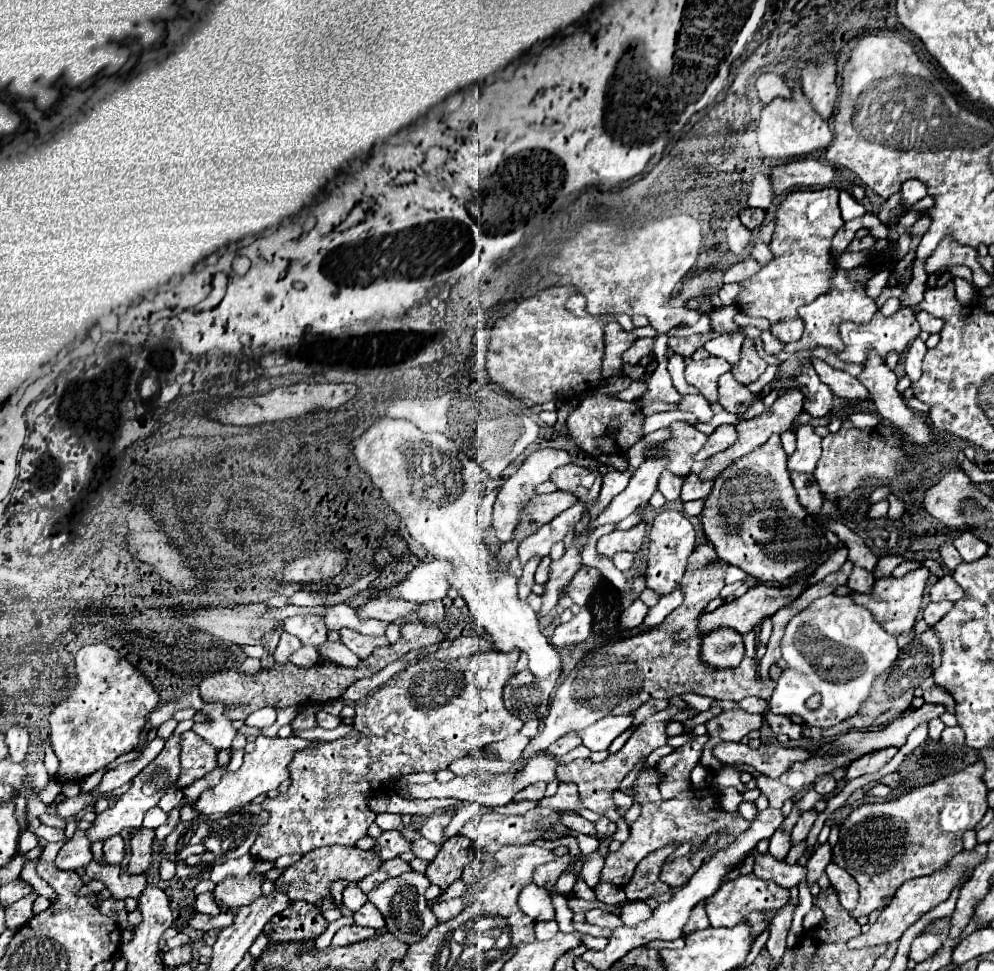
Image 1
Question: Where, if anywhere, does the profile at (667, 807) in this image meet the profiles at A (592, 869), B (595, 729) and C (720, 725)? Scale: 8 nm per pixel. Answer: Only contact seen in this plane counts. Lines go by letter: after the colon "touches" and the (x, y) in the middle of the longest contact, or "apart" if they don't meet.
A: touches (601, 868)
B: apart
C: apart

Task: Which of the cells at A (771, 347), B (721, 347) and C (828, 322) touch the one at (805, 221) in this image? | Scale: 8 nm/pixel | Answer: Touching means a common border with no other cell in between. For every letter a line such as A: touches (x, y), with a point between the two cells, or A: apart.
A: touches (776, 337)
B: apart
C: touches (809, 303)

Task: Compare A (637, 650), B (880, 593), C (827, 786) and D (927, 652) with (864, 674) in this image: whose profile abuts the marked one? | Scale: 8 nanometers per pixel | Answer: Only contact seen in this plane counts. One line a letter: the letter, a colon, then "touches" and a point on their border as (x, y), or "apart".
A: touches (772, 691)
B: touches (872, 616)
C: apart
D: touches (848, 717)

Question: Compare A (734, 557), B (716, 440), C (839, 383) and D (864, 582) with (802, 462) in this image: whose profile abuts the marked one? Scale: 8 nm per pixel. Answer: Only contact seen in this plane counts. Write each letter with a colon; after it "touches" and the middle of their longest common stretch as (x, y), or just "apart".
A: touches (786, 465)
B: apart
C: apart
D: apart

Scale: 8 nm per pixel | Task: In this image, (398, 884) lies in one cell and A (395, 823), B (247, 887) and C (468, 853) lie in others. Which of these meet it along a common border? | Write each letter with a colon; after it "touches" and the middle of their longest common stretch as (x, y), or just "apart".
A: apart
B: apart
C: touches (427, 879)

